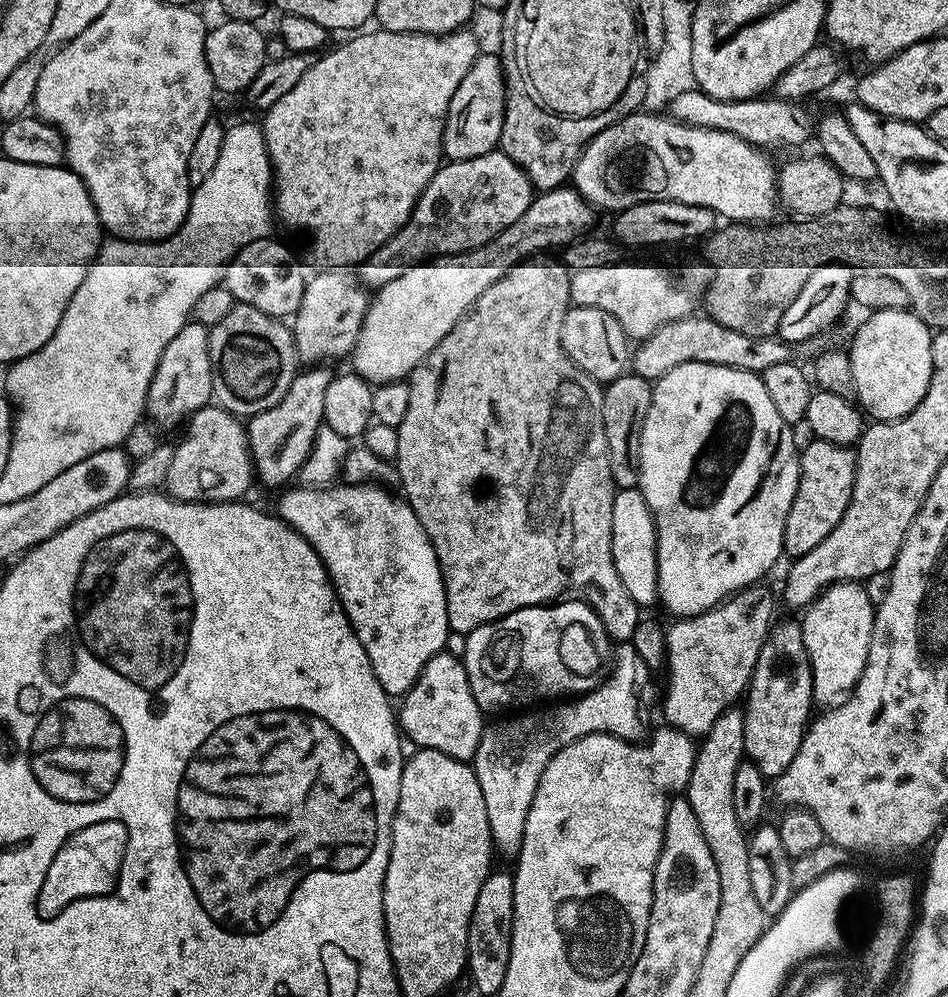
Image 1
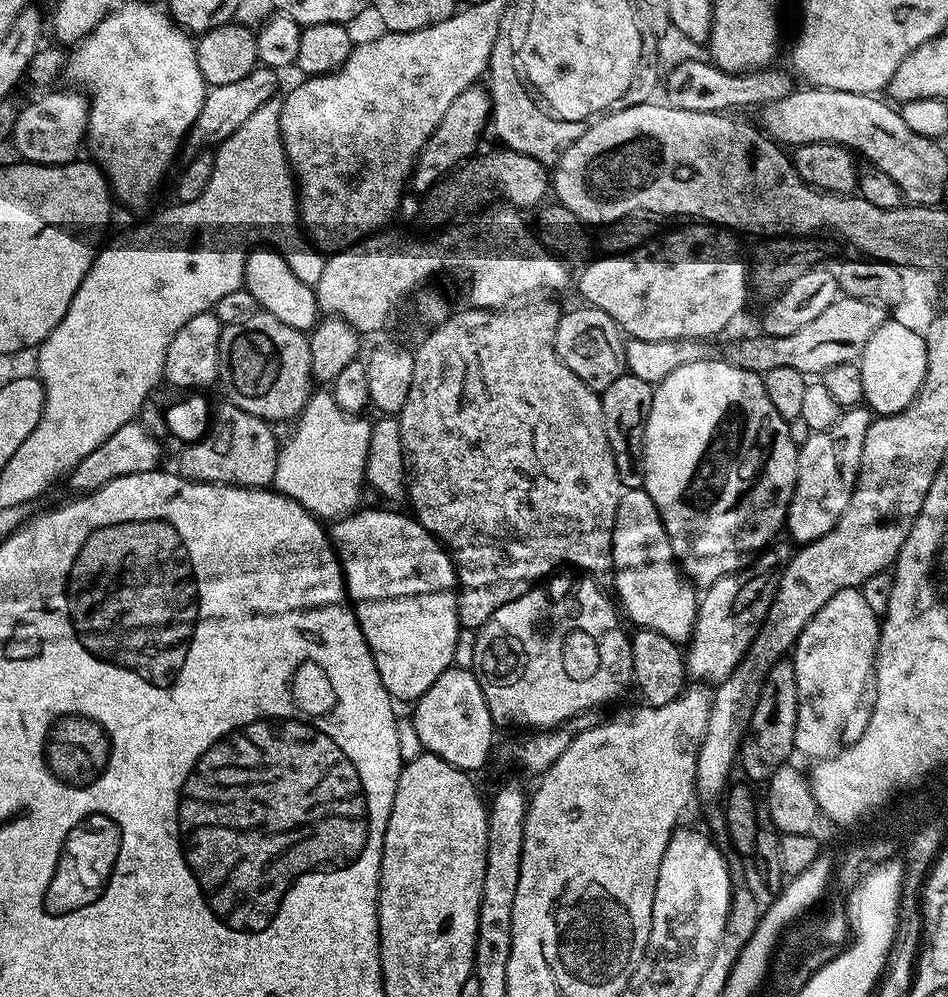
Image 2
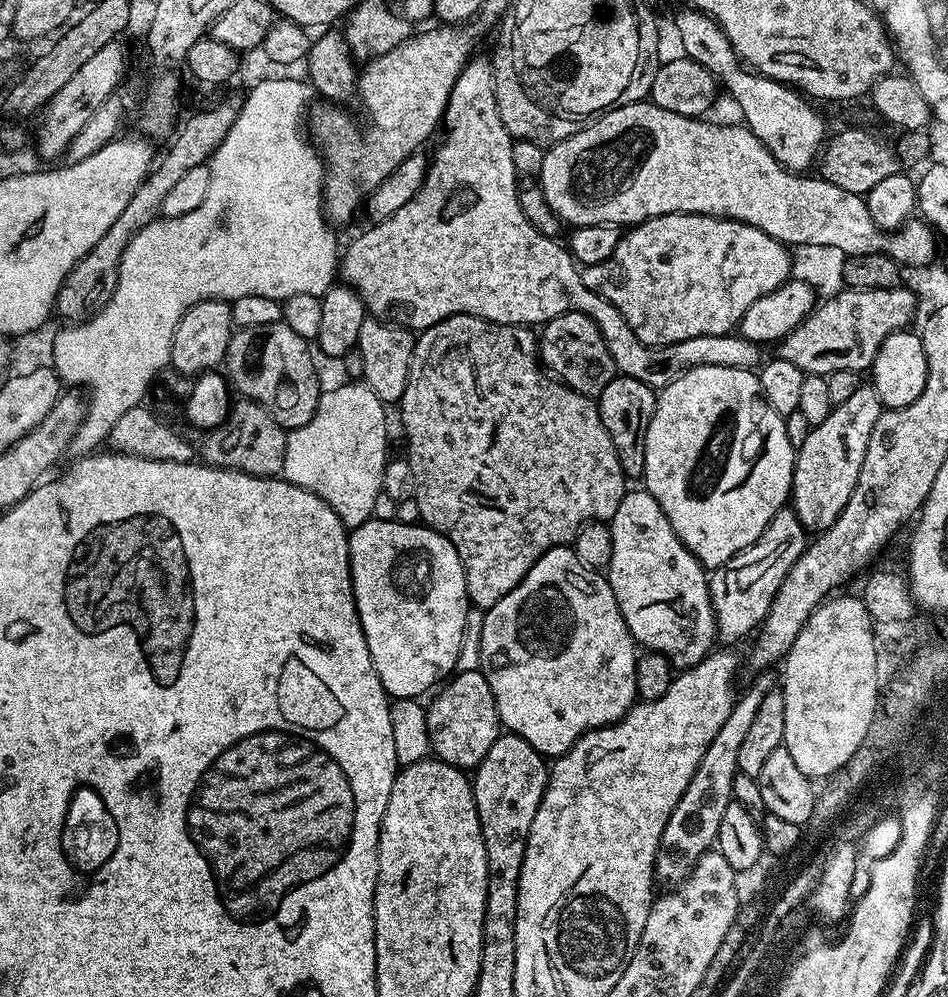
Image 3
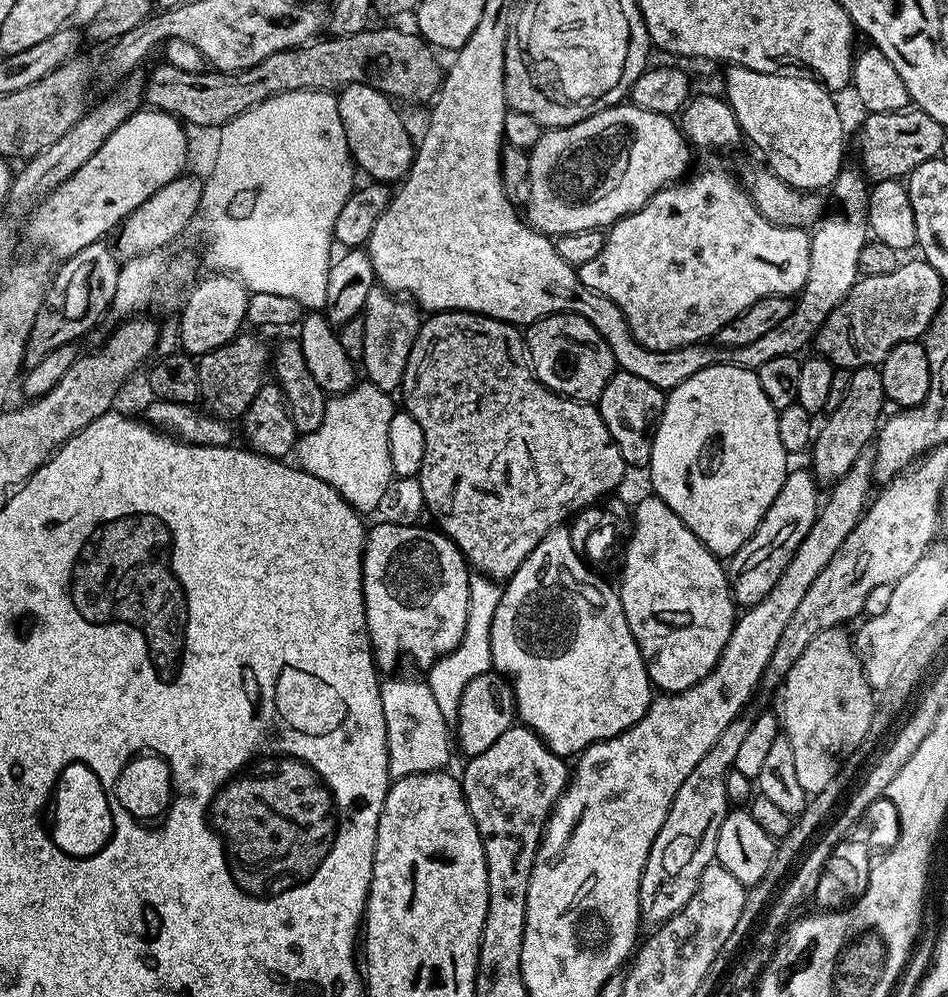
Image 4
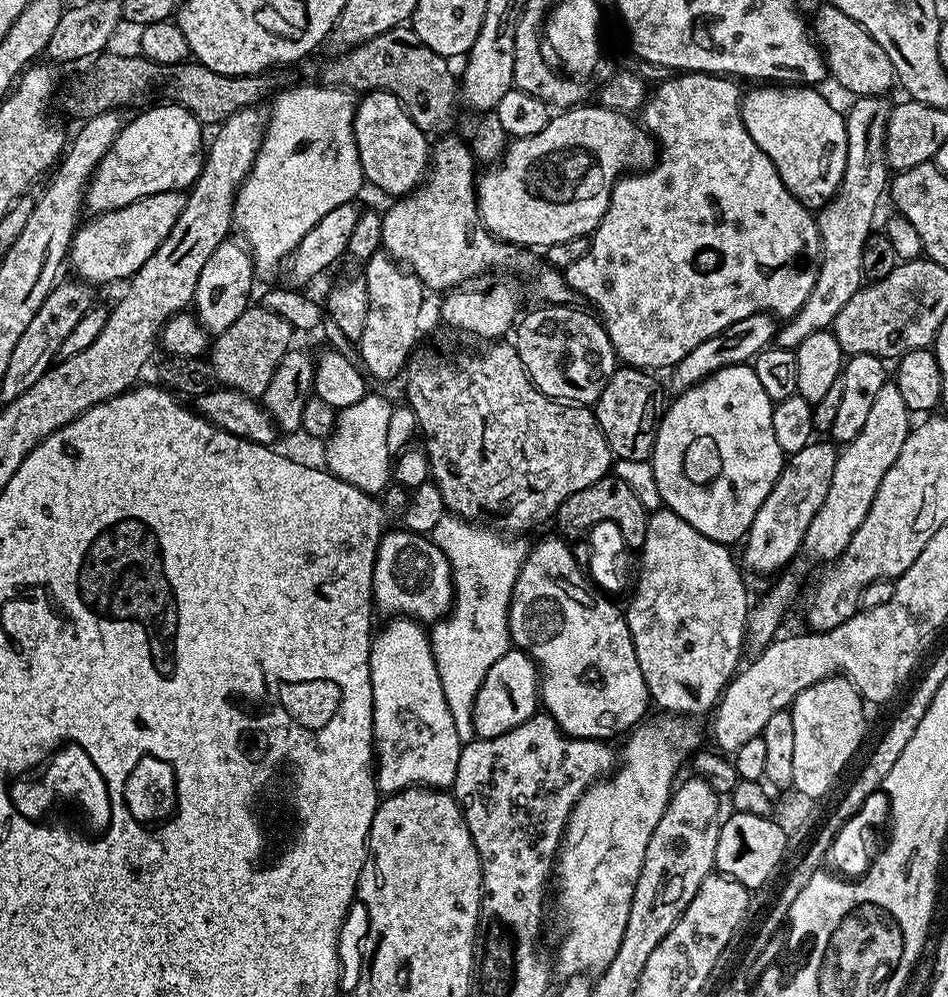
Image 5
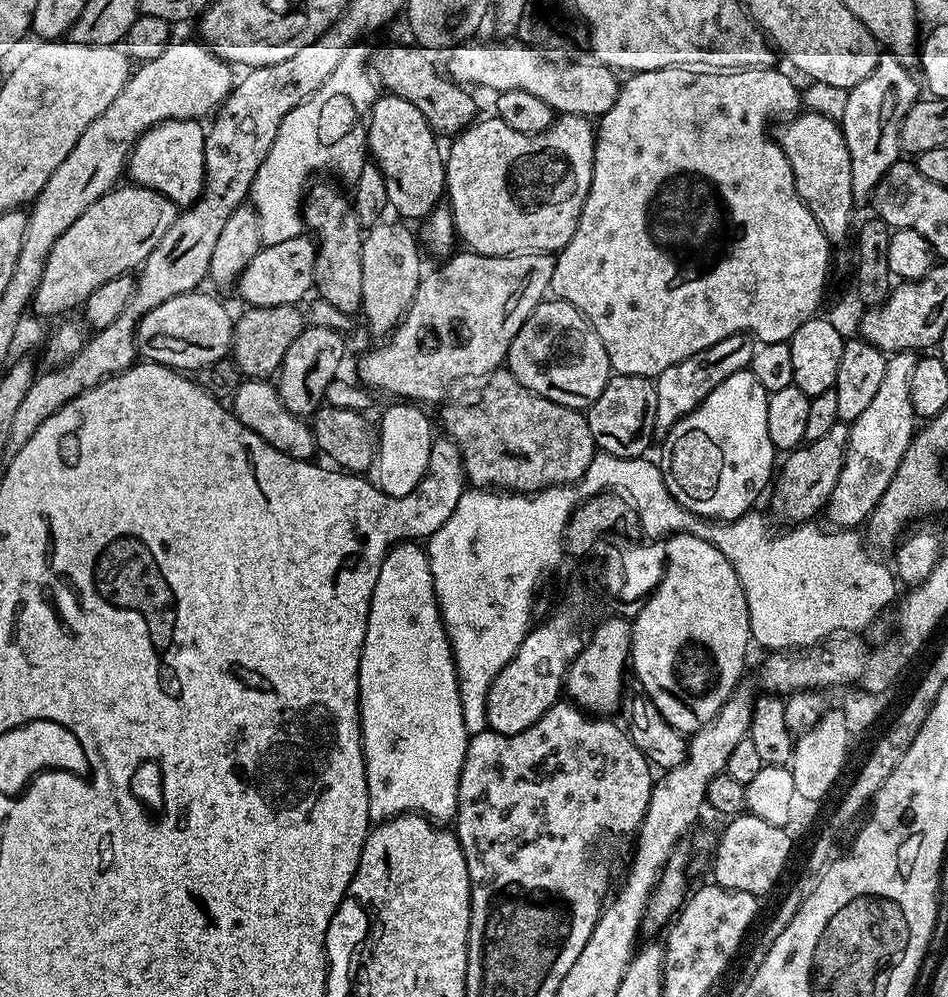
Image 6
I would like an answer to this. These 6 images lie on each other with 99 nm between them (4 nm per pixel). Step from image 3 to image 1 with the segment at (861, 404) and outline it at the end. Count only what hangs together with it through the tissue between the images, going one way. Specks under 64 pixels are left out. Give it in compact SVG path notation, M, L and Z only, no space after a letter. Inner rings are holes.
M813 439L799 453L800 477L798 490L794 494L794 502L790 506L790 514L786 514L786 530L784 531L783 555L795 558L802 554L810 554L814 546L842 522L842 514L846 514L846 506L852 501L852 487L856 477L856 454L851 447L843 444L831 444L825 440Z

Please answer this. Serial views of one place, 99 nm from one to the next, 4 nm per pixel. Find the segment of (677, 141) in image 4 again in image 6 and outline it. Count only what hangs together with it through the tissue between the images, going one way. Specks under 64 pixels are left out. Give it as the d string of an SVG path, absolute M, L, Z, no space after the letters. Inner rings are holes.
M586 116L553 119L546 130L531 136L510 130L498 118L477 119L446 148L446 204L452 210L456 235L480 256L517 256L520 252L557 253L575 234L592 185L592 155L596 149L594 124Z

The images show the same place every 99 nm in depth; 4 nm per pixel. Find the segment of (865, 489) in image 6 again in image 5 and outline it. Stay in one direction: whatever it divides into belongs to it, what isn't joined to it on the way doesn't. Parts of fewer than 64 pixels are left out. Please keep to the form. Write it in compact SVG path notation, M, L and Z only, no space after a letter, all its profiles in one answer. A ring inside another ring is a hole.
M886 382L878 395L867 401L868 413L856 432L856 437L845 448L839 449L834 466L834 478L830 478L830 490L826 499L818 506L818 514L810 518L810 530L806 530L802 556L808 560L835 561L846 550L854 530L862 526L862 518L870 514L870 506L878 494L886 470L894 466L898 454L902 454L902 442L906 442L910 431L910 413L895 382Z

